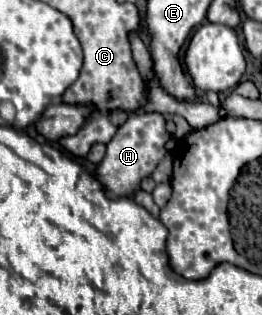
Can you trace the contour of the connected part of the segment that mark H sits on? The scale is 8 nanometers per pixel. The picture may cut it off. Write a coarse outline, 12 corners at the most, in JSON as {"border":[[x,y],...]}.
{"border":[[161,113],[117,127],[93,171],[109,199],[131,197],[173,139]]}

